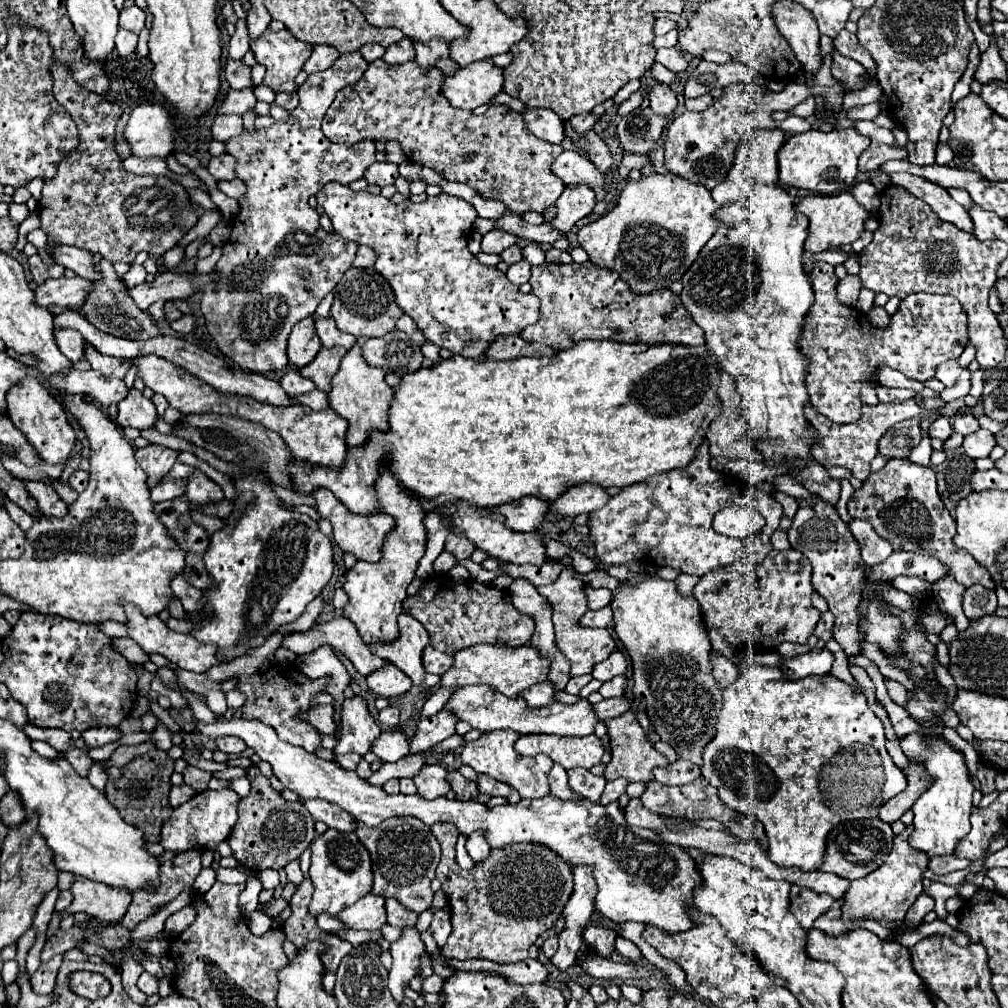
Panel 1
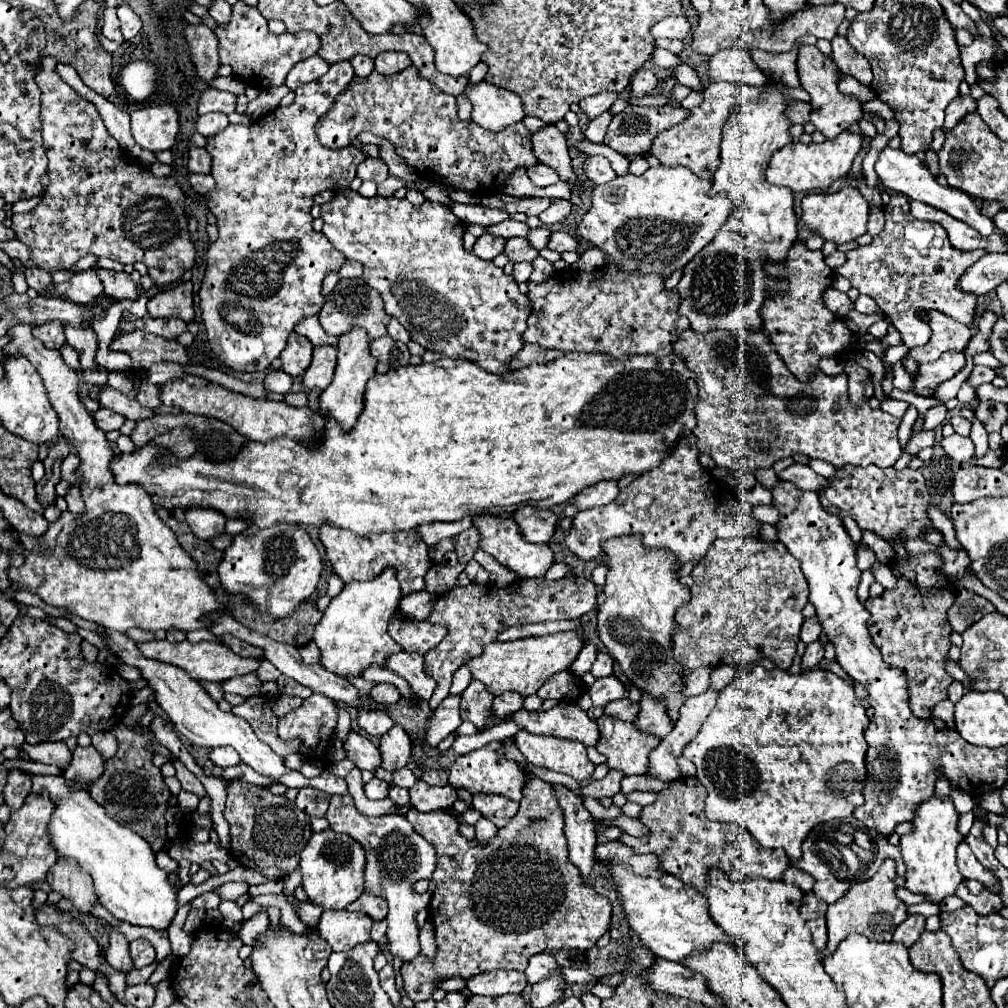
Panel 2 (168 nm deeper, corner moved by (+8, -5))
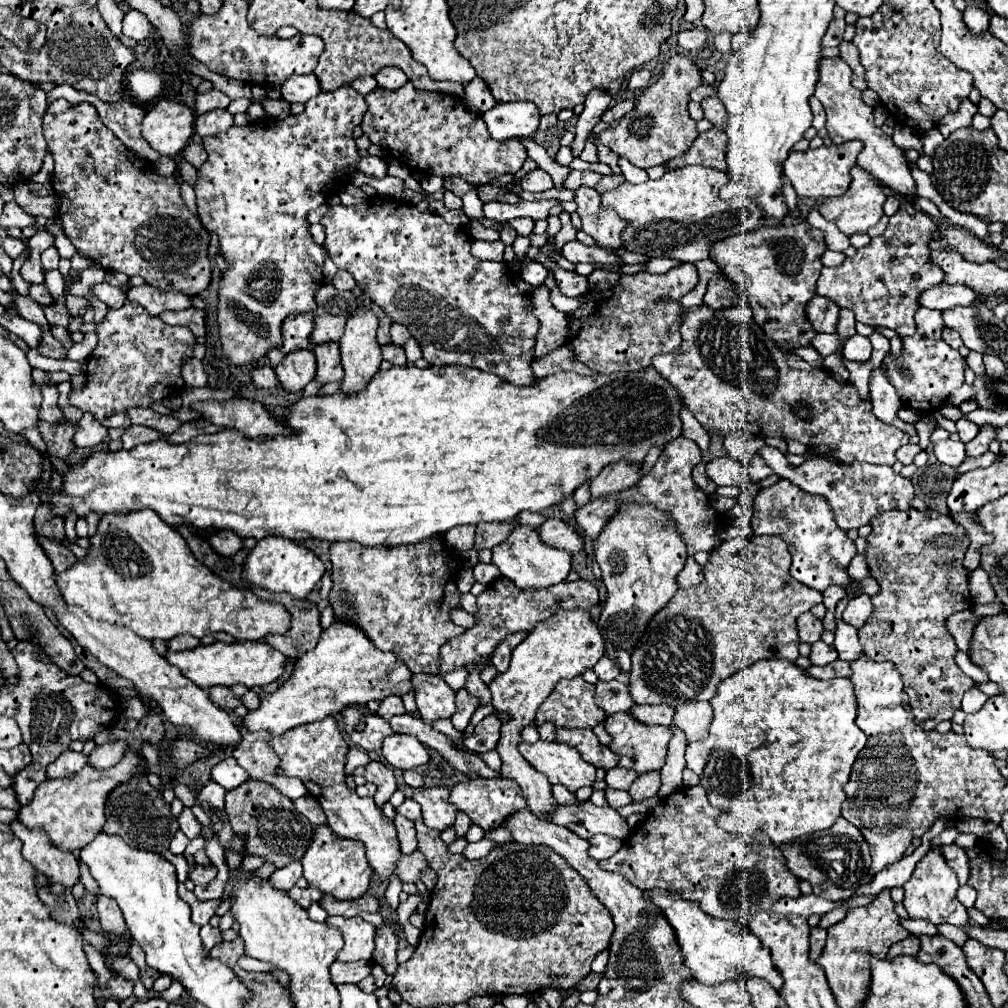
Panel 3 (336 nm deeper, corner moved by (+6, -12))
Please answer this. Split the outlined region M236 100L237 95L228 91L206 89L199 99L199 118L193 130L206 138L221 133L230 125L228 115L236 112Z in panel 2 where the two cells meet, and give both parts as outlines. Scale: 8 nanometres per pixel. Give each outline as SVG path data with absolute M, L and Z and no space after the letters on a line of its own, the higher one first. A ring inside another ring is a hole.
M209 88L202 93L198 104L199 116L207 113L225 113L230 115L236 112L237 95L228 91Z
M207 113L199 116L193 130L207 138L221 133L228 125L230 125L230 121L225 113Z

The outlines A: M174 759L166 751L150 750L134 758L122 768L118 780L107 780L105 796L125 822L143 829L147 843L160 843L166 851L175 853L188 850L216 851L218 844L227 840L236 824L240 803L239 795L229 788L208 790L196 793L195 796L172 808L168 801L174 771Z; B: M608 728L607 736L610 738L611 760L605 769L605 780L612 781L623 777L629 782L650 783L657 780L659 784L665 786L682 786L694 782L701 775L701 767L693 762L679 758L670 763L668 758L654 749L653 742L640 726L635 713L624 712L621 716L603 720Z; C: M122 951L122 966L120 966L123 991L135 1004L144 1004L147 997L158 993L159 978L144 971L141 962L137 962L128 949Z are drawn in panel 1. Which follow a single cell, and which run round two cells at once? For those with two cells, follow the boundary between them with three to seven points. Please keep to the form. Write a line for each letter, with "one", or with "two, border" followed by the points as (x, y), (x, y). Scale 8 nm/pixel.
A: two, border (173, 809), (160, 828), (159, 842)
B: two, border (671, 763), (665, 766), (656, 766), (652, 770), (653, 779)
C: two, border (144, 972), (137, 978), (136, 986), (147, 996)

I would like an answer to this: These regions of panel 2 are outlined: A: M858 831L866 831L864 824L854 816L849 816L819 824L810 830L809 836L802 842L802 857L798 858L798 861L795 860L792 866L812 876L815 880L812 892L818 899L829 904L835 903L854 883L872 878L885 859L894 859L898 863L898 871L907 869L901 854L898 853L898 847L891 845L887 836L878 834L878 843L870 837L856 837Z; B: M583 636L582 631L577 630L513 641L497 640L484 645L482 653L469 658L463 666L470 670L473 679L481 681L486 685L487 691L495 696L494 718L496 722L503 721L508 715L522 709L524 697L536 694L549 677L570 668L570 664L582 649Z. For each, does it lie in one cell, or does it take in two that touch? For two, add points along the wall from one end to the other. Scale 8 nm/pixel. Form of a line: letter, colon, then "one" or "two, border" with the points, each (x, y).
A: one
B: two, border (495, 696), (506, 690), (515, 690), (523, 697)

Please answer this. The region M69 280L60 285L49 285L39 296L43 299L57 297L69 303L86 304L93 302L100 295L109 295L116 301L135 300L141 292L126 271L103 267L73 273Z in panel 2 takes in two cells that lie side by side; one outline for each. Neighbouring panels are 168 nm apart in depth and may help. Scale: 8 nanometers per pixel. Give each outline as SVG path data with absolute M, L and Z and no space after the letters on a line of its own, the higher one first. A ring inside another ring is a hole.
M103 267L92 269L98 275L103 286L103 295L114 297L119 300L135 300L139 297L141 289L130 278L126 271L110 270Z
M90 268L73 273L69 280L60 285L49 285L39 296L43 299L57 297L69 303L86 304L103 295L102 283Z

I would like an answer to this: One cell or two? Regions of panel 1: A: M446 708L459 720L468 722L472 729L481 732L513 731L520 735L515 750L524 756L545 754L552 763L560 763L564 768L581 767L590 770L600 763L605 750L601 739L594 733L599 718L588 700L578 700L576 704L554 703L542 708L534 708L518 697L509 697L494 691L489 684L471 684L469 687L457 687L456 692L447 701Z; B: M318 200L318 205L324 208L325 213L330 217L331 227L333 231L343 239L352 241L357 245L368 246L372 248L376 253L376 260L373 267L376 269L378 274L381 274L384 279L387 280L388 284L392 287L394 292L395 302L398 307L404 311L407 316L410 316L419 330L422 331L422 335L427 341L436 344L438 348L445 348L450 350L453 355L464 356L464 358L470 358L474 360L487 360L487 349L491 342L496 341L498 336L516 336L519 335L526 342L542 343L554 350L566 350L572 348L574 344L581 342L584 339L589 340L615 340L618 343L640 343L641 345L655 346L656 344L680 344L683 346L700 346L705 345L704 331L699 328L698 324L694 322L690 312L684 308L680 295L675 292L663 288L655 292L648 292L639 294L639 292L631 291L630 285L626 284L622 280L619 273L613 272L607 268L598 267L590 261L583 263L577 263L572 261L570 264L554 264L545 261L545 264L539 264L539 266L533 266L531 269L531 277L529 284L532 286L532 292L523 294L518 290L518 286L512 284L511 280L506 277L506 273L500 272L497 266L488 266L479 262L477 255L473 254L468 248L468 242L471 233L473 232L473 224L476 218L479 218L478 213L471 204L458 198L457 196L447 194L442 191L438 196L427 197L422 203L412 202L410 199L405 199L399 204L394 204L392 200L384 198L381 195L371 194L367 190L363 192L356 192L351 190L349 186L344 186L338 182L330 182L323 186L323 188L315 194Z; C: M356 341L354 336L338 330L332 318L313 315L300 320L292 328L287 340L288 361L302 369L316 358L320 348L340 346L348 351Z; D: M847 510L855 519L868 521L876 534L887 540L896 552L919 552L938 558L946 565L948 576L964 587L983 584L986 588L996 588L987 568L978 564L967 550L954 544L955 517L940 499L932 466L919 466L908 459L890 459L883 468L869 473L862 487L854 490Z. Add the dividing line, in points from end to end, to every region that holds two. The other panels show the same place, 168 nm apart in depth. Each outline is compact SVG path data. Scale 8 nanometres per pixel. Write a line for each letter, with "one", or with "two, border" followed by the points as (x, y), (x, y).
A: two, border (594, 734), (563, 736), (554, 733), (523, 733), (520, 735)
B: two, border (530, 293), (533, 293), (539, 300), (537, 320), (526, 326), (518, 334)
C: two, border (313, 317), (313, 326), (322, 347)
D: one

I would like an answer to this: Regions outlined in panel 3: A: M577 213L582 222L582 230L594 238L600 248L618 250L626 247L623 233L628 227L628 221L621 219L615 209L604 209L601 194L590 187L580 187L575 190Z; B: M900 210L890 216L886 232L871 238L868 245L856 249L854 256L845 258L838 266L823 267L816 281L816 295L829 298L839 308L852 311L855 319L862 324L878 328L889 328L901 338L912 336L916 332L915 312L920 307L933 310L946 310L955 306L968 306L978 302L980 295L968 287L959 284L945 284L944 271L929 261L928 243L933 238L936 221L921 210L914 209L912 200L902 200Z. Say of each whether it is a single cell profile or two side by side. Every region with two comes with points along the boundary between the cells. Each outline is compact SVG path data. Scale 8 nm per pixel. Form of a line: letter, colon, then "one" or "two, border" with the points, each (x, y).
A: one
B: two, border (943, 283), (931, 285), (919, 294), (917, 302), (921, 306)

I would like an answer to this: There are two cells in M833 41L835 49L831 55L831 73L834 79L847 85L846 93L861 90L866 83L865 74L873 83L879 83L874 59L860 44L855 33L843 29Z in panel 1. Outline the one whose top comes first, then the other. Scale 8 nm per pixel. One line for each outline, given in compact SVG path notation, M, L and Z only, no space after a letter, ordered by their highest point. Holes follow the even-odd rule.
M843 29L836 35L836 38L833 38L833 41L835 50L837 50L841 56L859 62L859 64L865 68L865 73L869 75L873 83L879 83L874 59L870 56L868 50L863 48L860 44L855 33Z
M835 49L831 57L833 59L833 66L831 66L832 76L839 82L844 83L844 85L847 85L845 92L861 90L866 83L865 68L851 58L841 56Z

